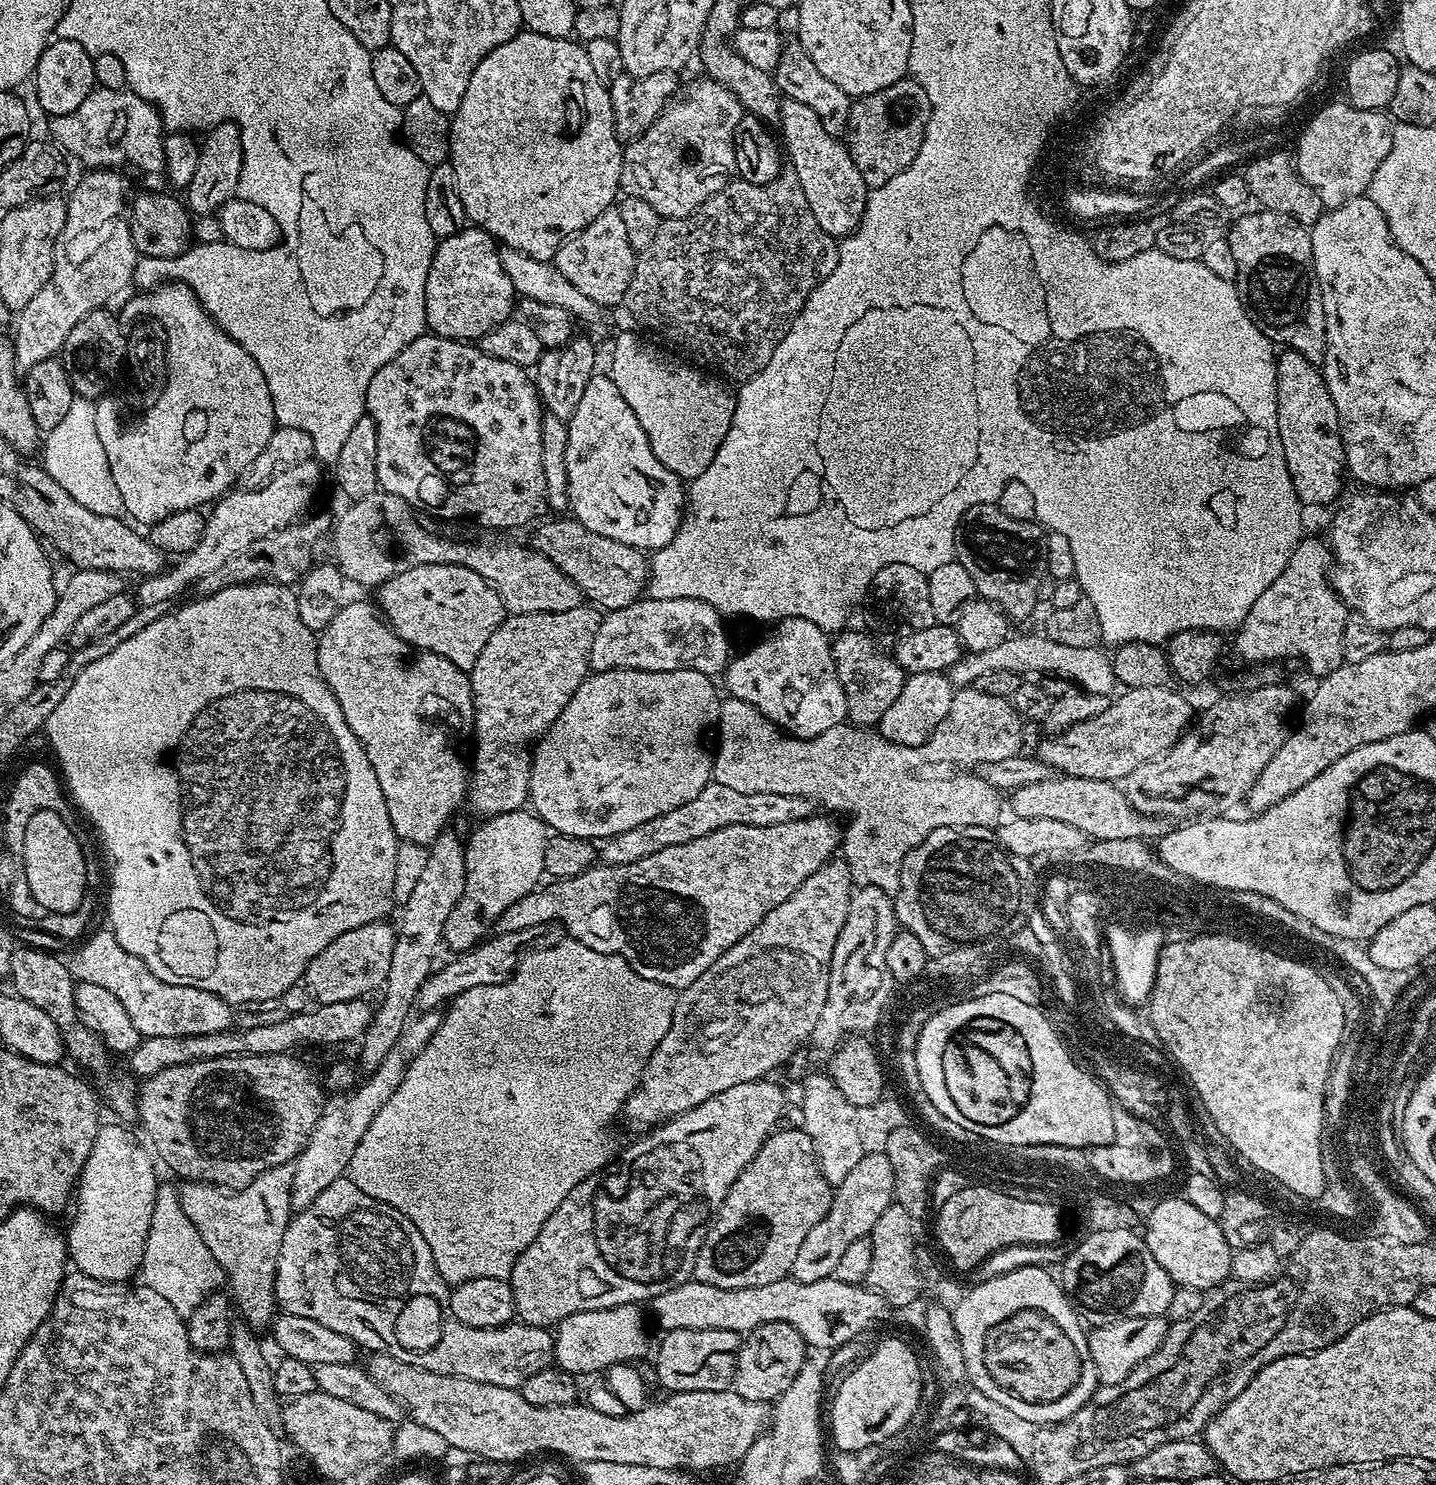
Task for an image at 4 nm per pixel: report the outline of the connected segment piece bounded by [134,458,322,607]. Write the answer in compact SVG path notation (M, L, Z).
M305 458L287 465L283 472L258 490L232 490L221 496L211 505L212 513L207 513L204 533L198 546L194 546L194 550L177 563L181 563L177 568L169 567L156 576L143 577L139 581L140 589L134 592L135 603L142 607L168 606L175 596L182 595L187 588L189 591L202 578L214 574L216 570L222 570L222 566L226 566L232 556L244 552L254 542L297 523L309 511L307 508L311 506L312 499L320 488L320 471L321 465L315 459Z

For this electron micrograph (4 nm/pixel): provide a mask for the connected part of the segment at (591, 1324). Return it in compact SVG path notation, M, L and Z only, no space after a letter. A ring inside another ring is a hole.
M635 1304L617 1308L603 1308L597 1312L579 1312L568 1316L554 1328L554 1360L562 1370L573 1374L595 1374L611 1364L635 1361L644 1348L648 1332L644 1329L644 1316Z

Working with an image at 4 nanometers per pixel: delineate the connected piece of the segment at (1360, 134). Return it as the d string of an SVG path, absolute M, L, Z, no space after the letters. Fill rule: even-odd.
M1347 102L1328 104L1318 109L1300 132L1294 151L1296 173L1316 191L1325 209L1342 206L1367 193L1374 170L1390 154L1393 127L1393 121L1383 111L1356 109Z

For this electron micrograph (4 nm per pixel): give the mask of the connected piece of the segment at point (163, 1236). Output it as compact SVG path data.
M157 1183L154 1198L154 1214L150 1218L150 1230L144 1247L142 1265L143 1283L149 1288L158 1290L174 1310L182 1314L192 1312L204 1297L217 1287L218 1269L211 1250L202 1242L198 1230L180 1205L180 1193L177 1185Z

